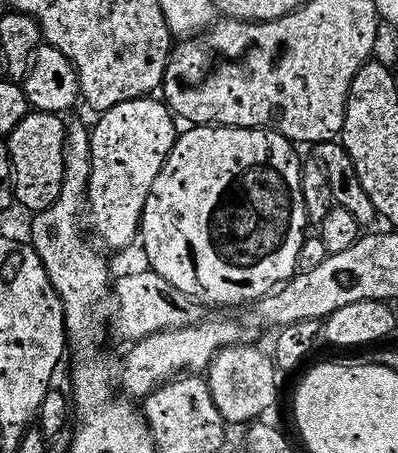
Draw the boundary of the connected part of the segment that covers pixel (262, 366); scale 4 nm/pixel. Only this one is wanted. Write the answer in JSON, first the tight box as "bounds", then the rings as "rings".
{"bounds":[207,343,279,426],"rings":[[[245,343],[225,345],[218,350],[216,356],[207,365],[207,379],[212,392],[212,400],[221,417],[231,426],[233,424],[245,426],[260,419],[263,412],[268,407],[277,404],[279,400],[277,365],[268,355],[265,357],[259,349]]]}

